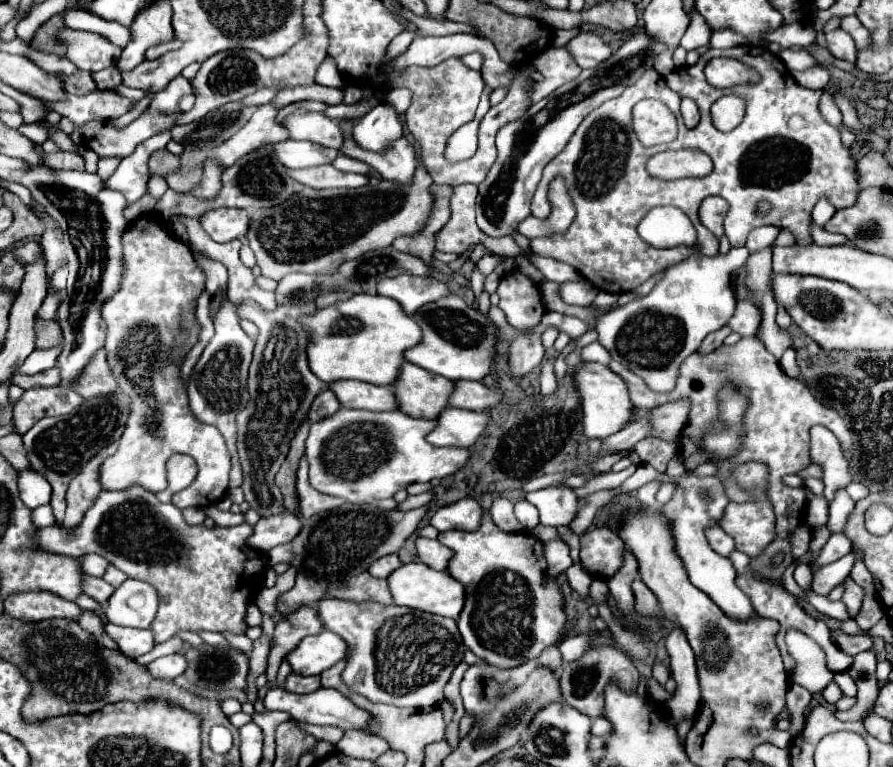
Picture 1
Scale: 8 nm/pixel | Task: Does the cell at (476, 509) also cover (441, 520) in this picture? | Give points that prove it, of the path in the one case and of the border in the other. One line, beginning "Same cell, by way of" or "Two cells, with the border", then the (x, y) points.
Same cell, by way of (476, 508), (443, 514)

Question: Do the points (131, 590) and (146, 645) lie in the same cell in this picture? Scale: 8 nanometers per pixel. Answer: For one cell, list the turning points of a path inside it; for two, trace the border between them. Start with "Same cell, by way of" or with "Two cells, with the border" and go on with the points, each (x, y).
Two cells, with the border (105, 621), (113, 623), (114, 625), (119, 625), (122, 627), (133, 627), (139, 630), (146, 630), (151, 628)

